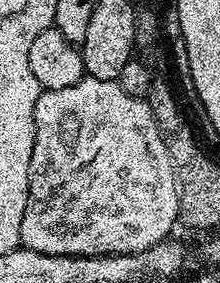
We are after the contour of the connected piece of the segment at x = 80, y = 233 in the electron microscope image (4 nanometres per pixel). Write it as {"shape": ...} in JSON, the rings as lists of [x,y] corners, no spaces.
{"shape":[[[84,75],[83,79],[73,82],[73,86],[65,86],[65,90],[40,91],[35,107],[35,137],[33,154],[29,158],[29,198],[25,202],[25,218],[21,218],[20,245],[37,250],[37,254],[54,256],[120,256],[149,250],[168,239],[174,233],[171,231],[177,227],[179,211],[178,203],[170,193],[170,167],[166,165],[167,156],[163,152],[163,145],[155,136],[156,130],[157,122],[153,118],[150,103],[144,98],[133,98],[133,94],[125,94],[125,90],[121,90],[114,80]]]}

